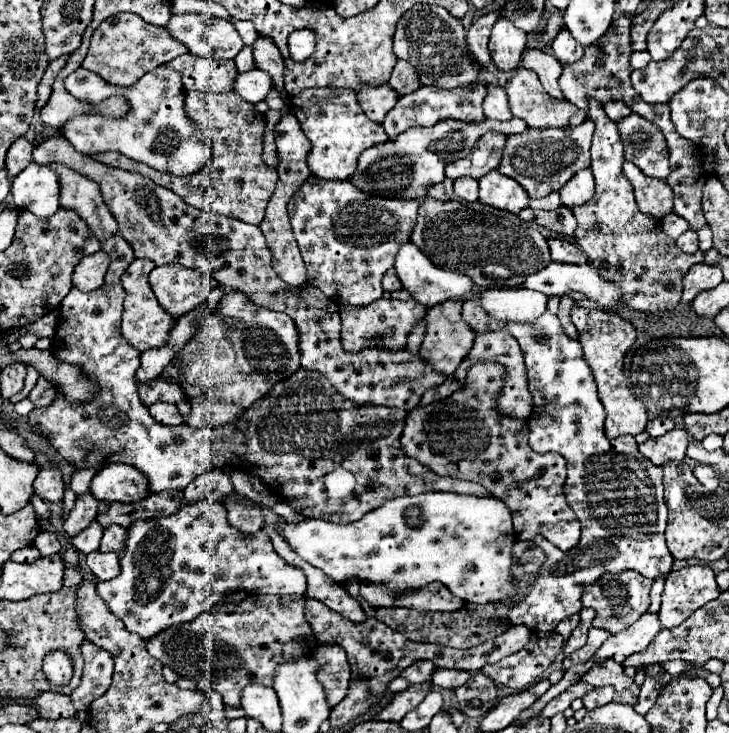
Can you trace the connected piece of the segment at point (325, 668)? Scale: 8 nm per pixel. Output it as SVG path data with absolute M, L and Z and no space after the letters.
M338 644L318 646L314 650L314 658L322 664L322 672L318 672L318 680L322 680L326 688L330 706L336 706L346 698L350 684L350 664L346 660L346 652Z

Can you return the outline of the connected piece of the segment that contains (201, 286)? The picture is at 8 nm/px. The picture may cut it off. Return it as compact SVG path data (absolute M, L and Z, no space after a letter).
M166 264L150 272L150 286L160 306L178 318L200 306L218 282L212 276L182 268L180 264Z

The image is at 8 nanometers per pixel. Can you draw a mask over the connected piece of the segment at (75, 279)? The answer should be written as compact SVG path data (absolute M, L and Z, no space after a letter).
M96 252L90 254L86 258L82 258L72 274L72 284L82 290L82 292L92 292L98 290L104 284L104 276L106 276L106 268L108 268L108 256L106 252Z

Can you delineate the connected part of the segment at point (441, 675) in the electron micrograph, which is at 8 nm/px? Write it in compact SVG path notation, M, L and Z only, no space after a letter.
M438 670L434 672L434 684L440 688L448 688L448 690L456 690L460 686L464 686L474 674L464 672L464 670Z

